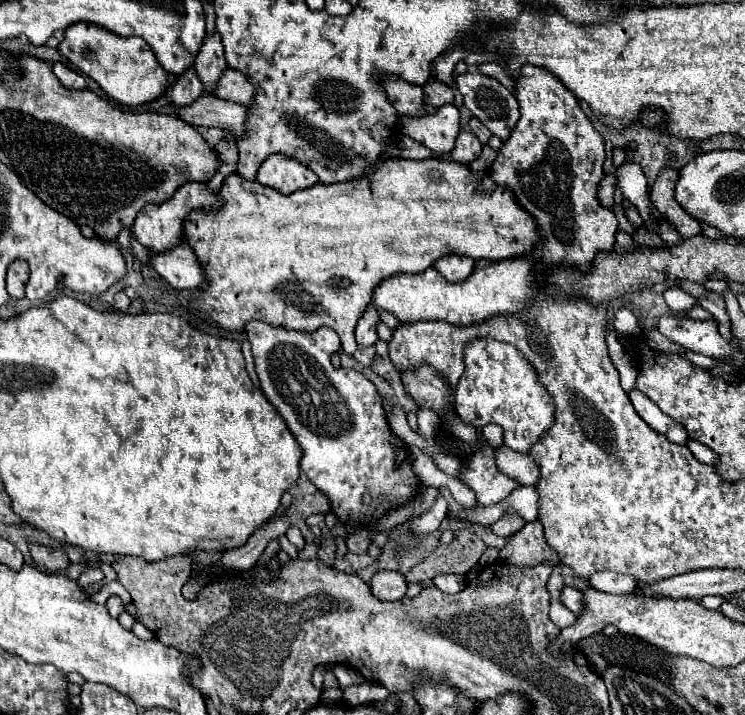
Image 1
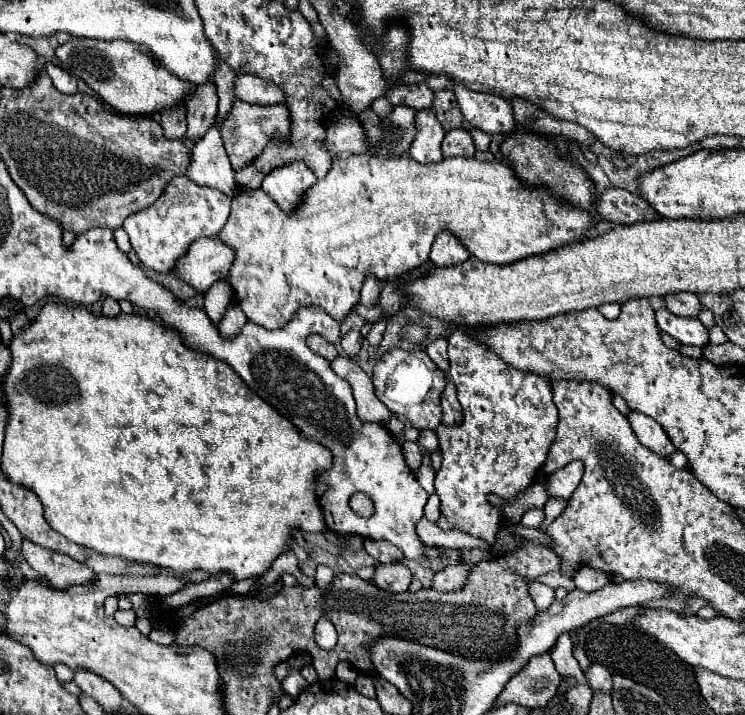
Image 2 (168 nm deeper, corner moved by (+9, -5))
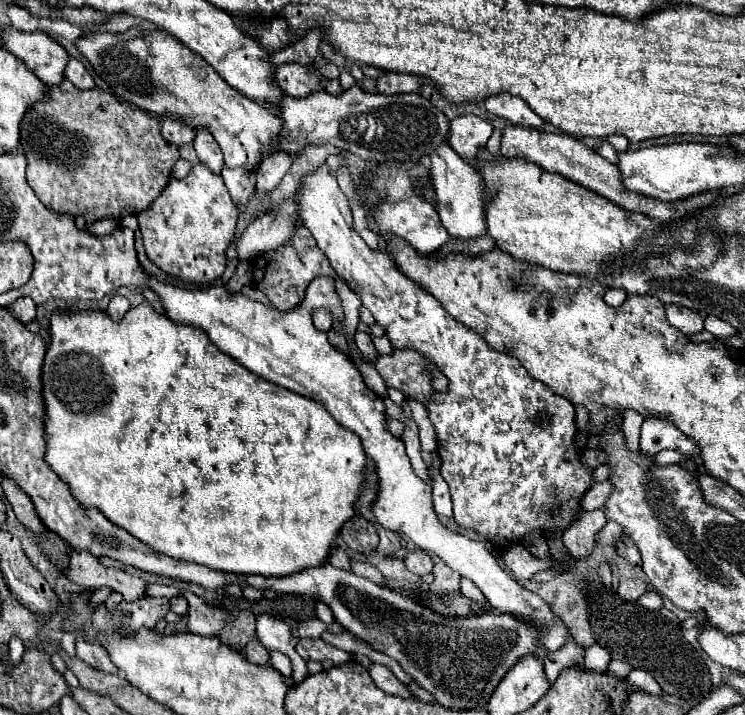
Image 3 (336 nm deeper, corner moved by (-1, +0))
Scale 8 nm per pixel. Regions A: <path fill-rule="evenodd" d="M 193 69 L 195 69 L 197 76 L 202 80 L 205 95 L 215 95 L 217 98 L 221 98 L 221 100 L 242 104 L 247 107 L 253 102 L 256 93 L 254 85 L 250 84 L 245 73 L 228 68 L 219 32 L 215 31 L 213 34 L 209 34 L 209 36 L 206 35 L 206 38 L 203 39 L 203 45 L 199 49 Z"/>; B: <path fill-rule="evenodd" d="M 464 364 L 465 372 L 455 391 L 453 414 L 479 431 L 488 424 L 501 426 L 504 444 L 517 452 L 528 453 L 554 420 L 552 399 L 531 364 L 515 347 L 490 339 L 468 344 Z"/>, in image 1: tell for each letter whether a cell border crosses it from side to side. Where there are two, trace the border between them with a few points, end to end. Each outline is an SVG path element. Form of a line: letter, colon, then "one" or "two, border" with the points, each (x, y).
A: two, border (227, 67), (217, 79), (212, 94)
B: one

